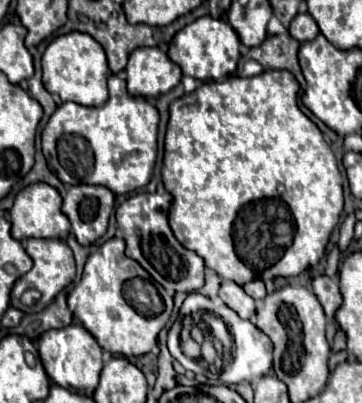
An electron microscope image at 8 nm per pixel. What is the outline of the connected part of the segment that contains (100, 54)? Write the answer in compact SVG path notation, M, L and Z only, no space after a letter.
M71 31L55 37L43 53L43 83L49 93L57 93L61 101L75 101L85 107L99 107L107 101L107 57L105 49L89 35Z

